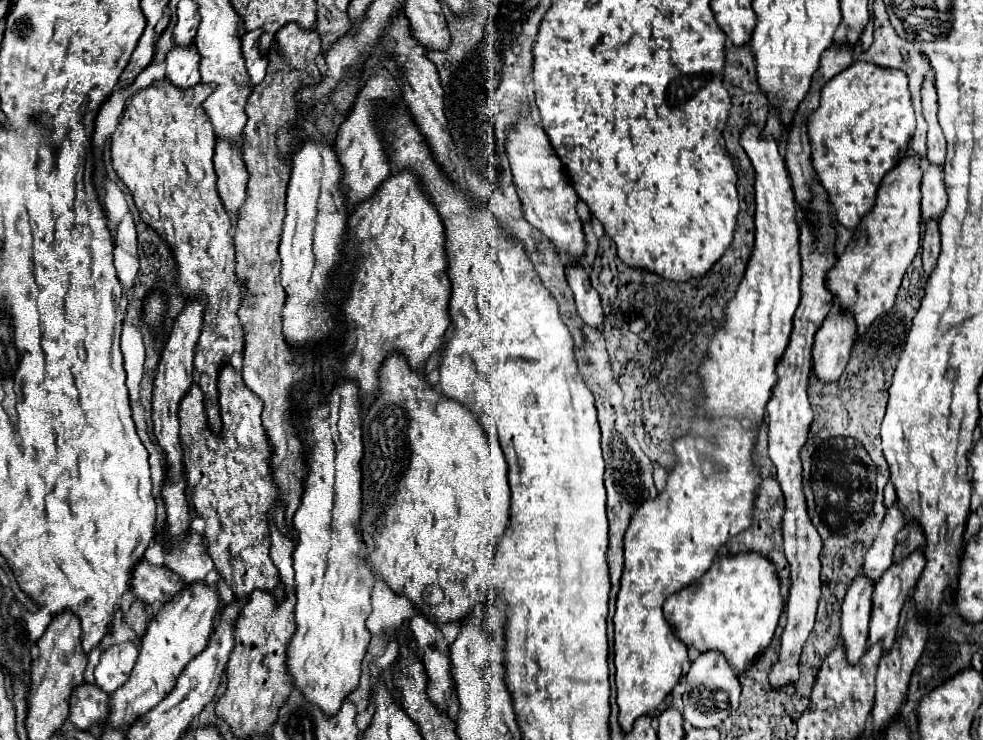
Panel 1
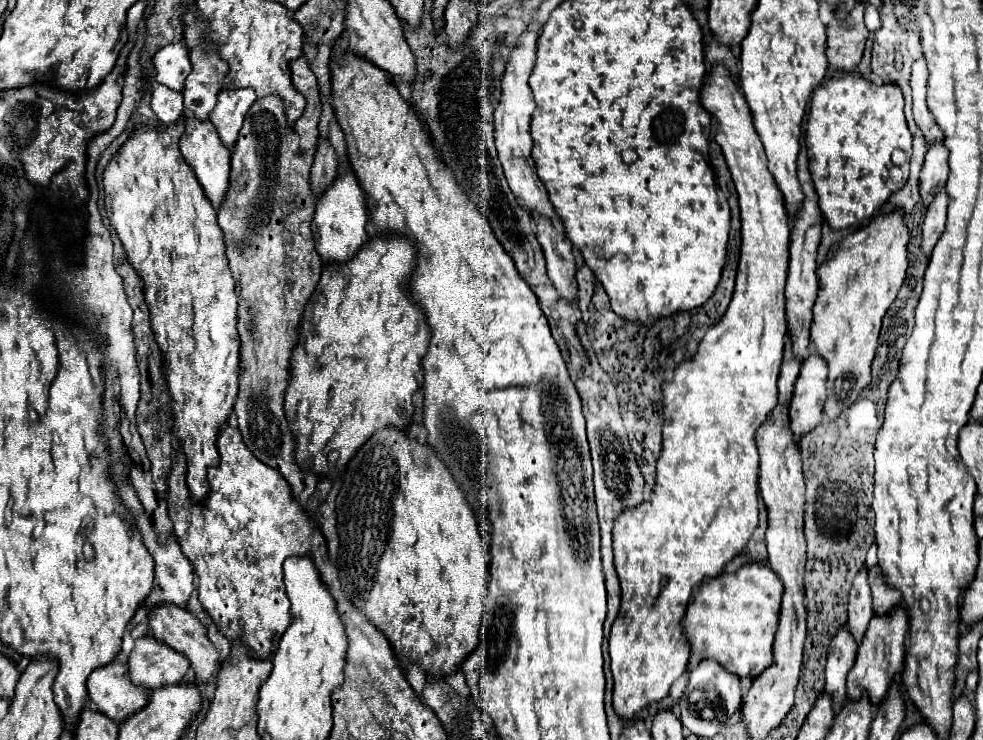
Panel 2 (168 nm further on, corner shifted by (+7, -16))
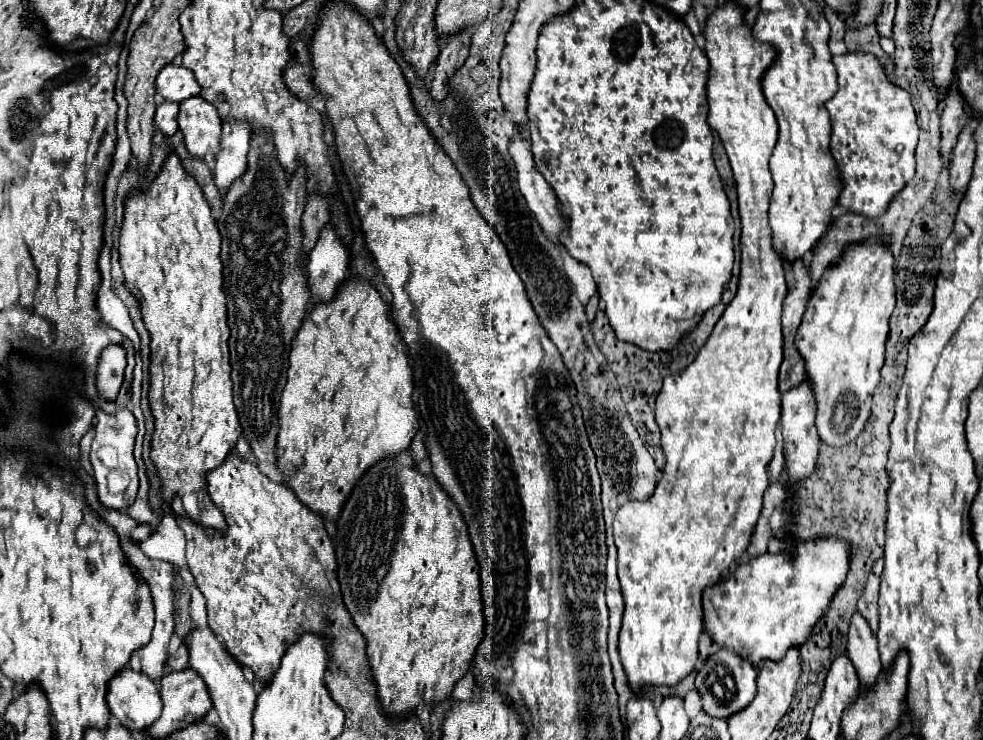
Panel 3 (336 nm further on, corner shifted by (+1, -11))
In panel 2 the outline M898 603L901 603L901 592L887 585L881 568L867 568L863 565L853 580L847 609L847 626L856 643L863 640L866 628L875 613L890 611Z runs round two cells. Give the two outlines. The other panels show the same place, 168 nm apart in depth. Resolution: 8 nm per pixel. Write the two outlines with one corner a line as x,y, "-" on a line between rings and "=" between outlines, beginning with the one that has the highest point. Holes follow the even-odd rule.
863,565
856,573
849,592
847,626
857,644
863,640
866,628
875,614
868,570
869,568
=
870,567
868,570
869,583
872,589
874,613
885,613
892,606
901,603
901,592
889,587
881,573
881,568

